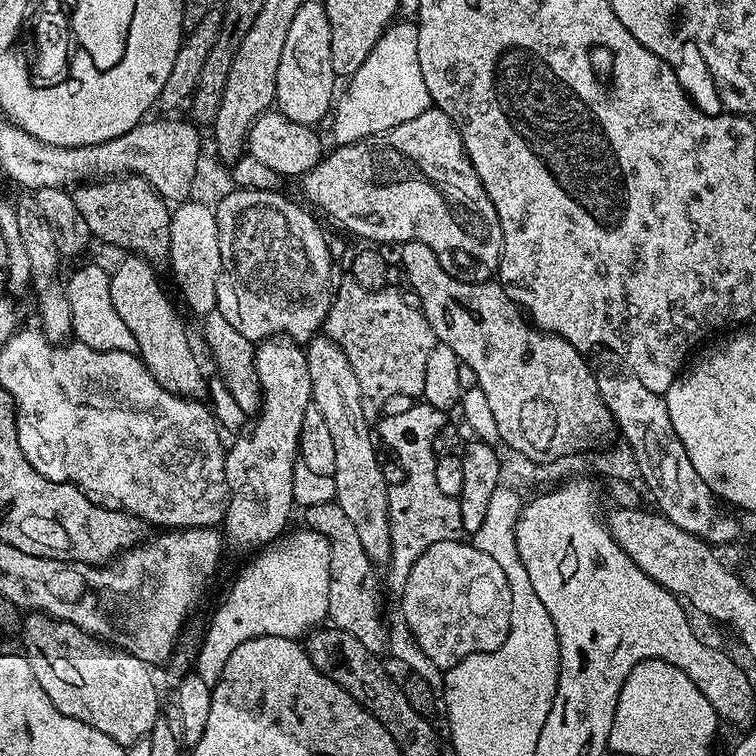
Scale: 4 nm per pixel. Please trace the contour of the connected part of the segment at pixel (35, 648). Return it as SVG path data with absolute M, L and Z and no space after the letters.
M28 612L23 617L23 636L22 652L28 657L30 670L34 670L34 678L38 678L42 690L46 690L46 698L50 698L62 714L78 718L94 726L94 730L102 730L102 734L110 734L114 742L125 746L152 735L152 728L162 716L153 665L142 662L142 658L134 658L134 654L124 652L70 622L47 616L45 612Z

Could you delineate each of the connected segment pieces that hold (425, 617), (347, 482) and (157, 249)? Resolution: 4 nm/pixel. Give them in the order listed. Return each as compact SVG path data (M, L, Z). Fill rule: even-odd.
M463 539L434 542L418 562L403 577L404 584L404 620L407 631L416 639L416 644L441 670L452 668L462 658L473 656L475 652L493 652L506 642L510 630L510 586L502 566L482 554L475 543L464 544Z
M317 334L307 341L306 355L312 382L312 403L322 410L334 441L336 473L332 476L337 483L334 503L342 506L342 514L352 523L352 531L362 538L362 548L373 565L387 565L392 559L392 534L390 532L390 510L388 489L384 477L384 464L376 457L377 441L374 439L370 421L364 413L362 390L358 386L358 374L350 366L350 358L327 334Z
M125 174L107 180L93 180L79 185L71 195L97 241L100 239L104 244L125 248L125 253L141 256L154 266L160 266L160 263L164 264L169 259L172 218L170 204L152 189L146 178Z

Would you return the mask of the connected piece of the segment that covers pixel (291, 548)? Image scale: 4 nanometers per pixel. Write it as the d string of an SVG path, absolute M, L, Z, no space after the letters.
M303 531L285 535L265 547L261 556L233 582L228 597L213 614L208 633L200 644L200 653L194 656L195 675L208 684L220 681L230 654L234 654L242 642L259 636L295 640L328 620L332 543L321 532Z

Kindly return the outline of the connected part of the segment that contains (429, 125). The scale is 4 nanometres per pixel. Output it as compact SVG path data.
M435 106L427 108L425 112L418 114L418 118L410 118L410 122L402 122L402 126L394 126L388 132L379 132L377 136L367 136L364 140L359 140L353 144L341 144L333 147L333 149L333 152L331 149L320 164L311 168L302 178L305 196L303 199L313 209L321 208L330 219L337 220L338 223L342 224L348 231L353 232L354 235L361 236L364 242L372 241L380 246L385 246L384 244L400 246L409 240L413 240L436 249L437 253L440 254L444 254L447 248L453 248L456 252L465 252L466 255L473 256L478 263L485 264L486 267L492 268L492 270L499 269L500 255L502 254L502 226L498 222L494 202L488 197L482 182L478 178L478 174L474 170L474 166L466 152L466 146L460 137L460 132L456 129L456 124L443 110Z

